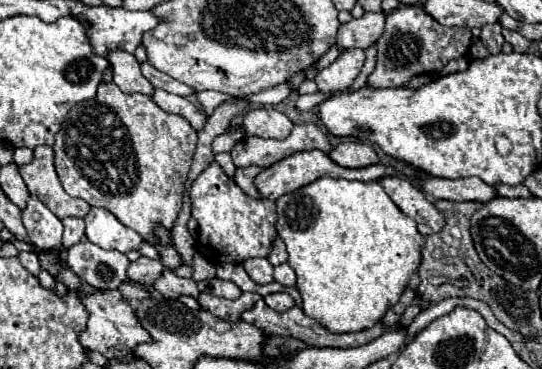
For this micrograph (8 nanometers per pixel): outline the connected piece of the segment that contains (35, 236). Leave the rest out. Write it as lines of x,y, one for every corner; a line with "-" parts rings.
37,197
27,201
27,207
23,209
23,225
35,247
51,249
61,245
63,225

